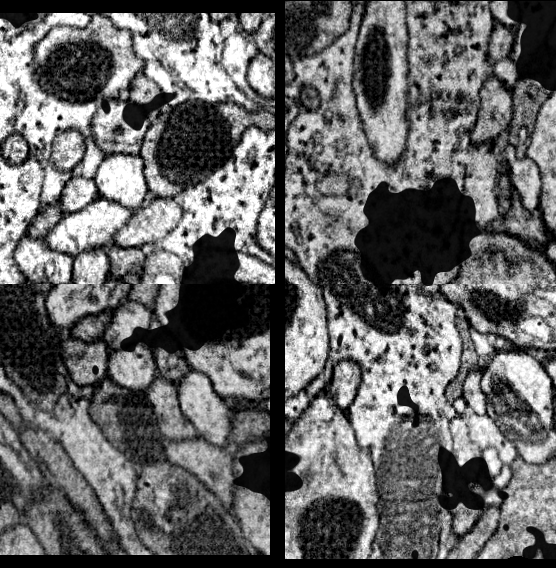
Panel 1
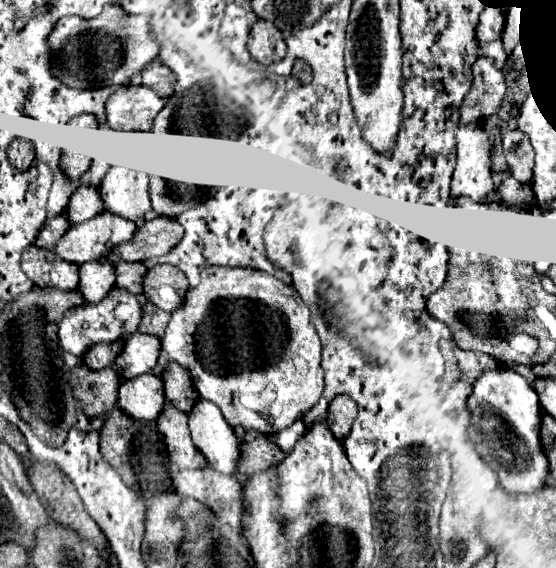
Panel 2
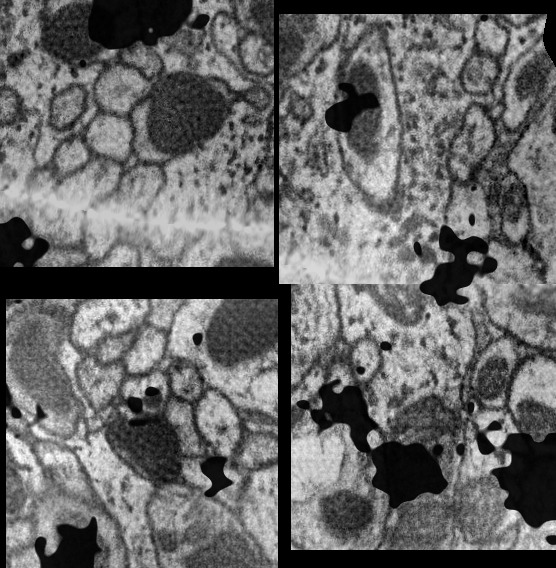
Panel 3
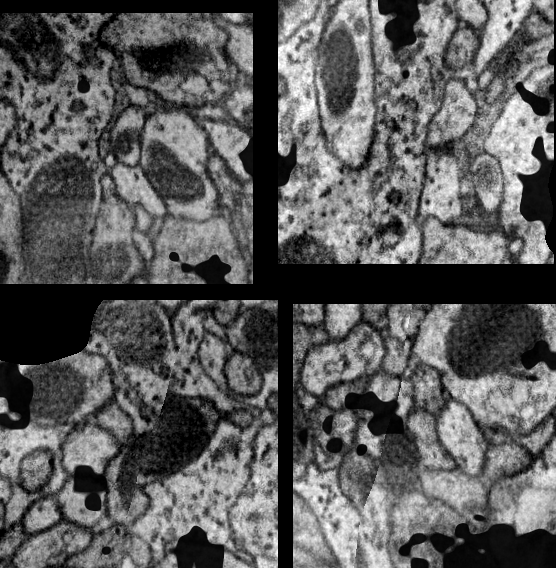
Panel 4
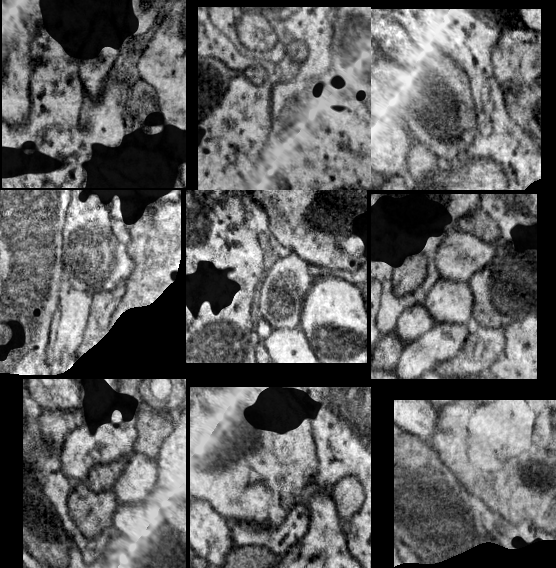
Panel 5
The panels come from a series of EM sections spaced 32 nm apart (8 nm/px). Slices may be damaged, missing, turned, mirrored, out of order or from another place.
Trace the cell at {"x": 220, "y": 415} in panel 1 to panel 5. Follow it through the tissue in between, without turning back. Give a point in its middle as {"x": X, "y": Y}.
{"x": 208, "y": 532}

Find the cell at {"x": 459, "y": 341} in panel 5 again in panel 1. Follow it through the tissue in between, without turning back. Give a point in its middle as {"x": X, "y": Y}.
{"x": 92, "y": 227}

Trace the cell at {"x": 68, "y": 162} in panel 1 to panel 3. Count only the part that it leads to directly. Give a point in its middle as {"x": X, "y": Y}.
{"x": 69, "y": 105}

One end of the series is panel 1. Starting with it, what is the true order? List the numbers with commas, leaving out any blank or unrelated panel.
1, 2, 4, 3, 5

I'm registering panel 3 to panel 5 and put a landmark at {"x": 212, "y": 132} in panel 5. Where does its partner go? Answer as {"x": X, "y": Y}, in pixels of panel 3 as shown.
{"x": 210, "y": 155}

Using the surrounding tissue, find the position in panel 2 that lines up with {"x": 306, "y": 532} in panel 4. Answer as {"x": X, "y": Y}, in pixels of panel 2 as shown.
{"x": 67, "y": 504}

